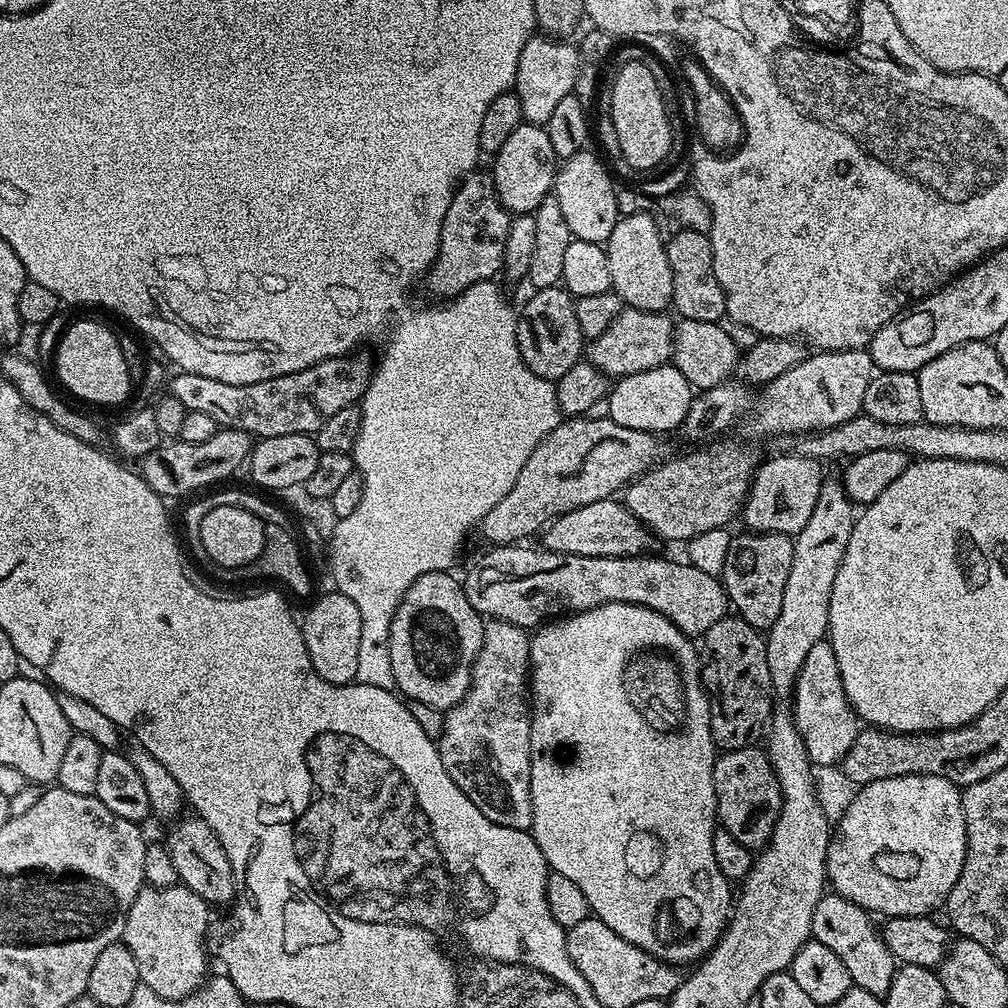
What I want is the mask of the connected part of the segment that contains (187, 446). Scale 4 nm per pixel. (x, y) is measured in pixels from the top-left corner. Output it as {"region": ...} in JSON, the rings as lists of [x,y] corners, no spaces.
{"region":[[[220,428],[214,434],[214,438],[206,442],[186,442],[176,438],[159,448],[150,450],[150,454],[141,456],[138,461],[138,471],[146,486],[150,486],[150,490],[154,490],[162,498],[169,498],[168,496],[188,498],[199,493],[199,488],[211,489],[220,484],[219,480],[234,475],[239,468],[241,471],[247,465],[253,443],[253,437],[247,432],[233,428]]]}

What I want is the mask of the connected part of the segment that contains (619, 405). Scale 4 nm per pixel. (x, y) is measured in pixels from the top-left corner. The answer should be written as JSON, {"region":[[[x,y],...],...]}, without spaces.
{"region":[[[671,363],[663,364],[653,370],[617,379],[606,398],[607,417],[632,430],[661,434],[660,432],[668,432],[683,425],[693,395],[691,385],[676,366]]]}

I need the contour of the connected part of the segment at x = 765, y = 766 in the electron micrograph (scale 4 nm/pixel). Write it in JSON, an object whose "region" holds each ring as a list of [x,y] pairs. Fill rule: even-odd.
{"region":[[[756,746],[721,751],[716,757],[714,766],[714,794],[719,827],[726,829],[738,842],[742,842],[742,846],[753,850],[763,848],[772,837],[772,831],[782,810],[782,790],[768,761],[767,751],[760,749],[759,752]]]}

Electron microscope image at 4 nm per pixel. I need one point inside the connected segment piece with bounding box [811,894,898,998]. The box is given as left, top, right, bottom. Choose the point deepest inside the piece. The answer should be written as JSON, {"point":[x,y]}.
{"point":[847,929]}

